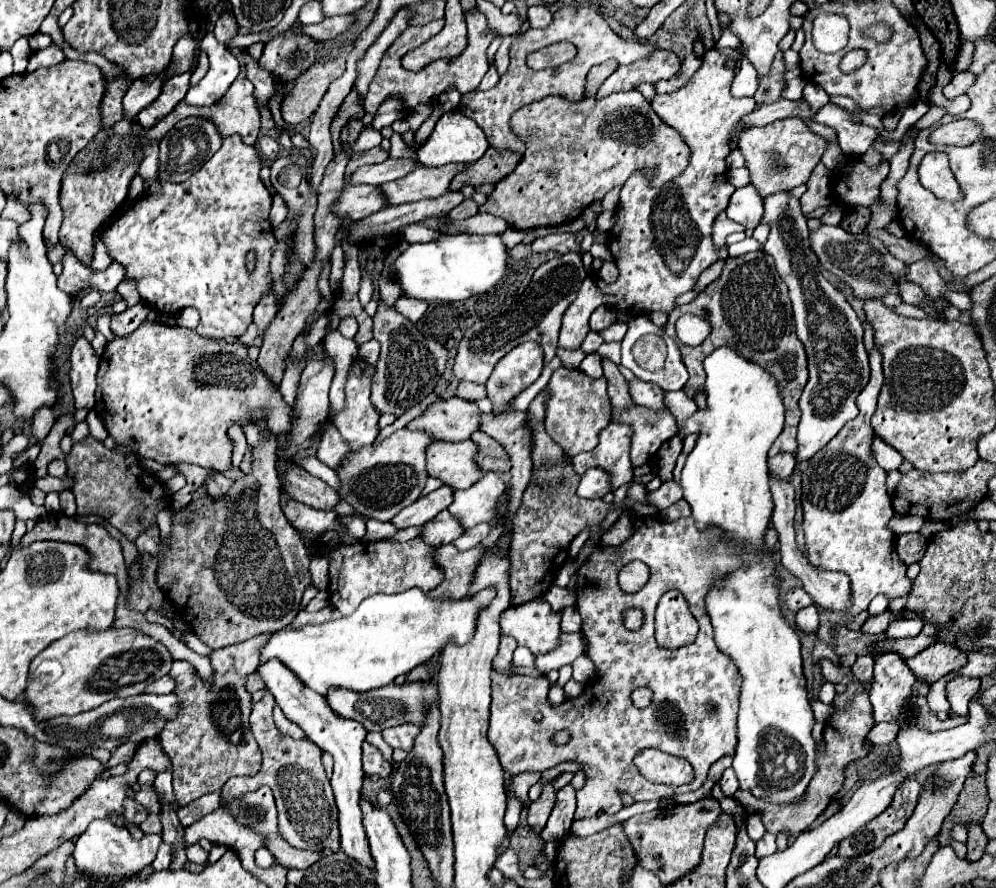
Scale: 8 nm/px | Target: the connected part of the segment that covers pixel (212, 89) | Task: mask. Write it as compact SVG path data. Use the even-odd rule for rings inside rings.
M212 33L204 35L202 51L208 53L210 69L208 69L206 77L198 85L190 87L190 91L186 93L184 101L188 101L190 105L208 107L208 105L216 103L228 91L228 87L232 85L232 81L240 73L240 63L228 51L226 45L222 45L222 43L218 43L214 39Z

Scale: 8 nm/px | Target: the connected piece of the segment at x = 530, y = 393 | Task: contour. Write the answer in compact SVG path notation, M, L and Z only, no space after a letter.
M542 379L536 381L532 387L528 387L524 393L520 393L520 397L514 399L512 409L506 415L500 415L500 417L492 417L492 413L482 413L480 415L480 429L484 433L488 433L490 437L494 437L496 441L500 441L504 445L504 449L508 449L508 455L510 455L510 461L512 461L512 469L510 469L512 499L510 499L510 505L508 505L508 525L512 525L512 515L520 507L522 491L528 487L530 477L532 477L532 429L526 427L526 425L528 425L528 405L540 389L544 389Z

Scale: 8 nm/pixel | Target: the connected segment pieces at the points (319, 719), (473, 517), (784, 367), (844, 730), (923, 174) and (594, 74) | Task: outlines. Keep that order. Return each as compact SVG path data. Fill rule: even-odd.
M272 659L266 665L260 665L256 673L262 675L268 691L276 697L276 705L286 713L286 717L292 719L296 725L300 725L310 741L314 741L322 751L328 751L334 757L334 775L332 775L330 783L332 783L336 805L338 805L338 811L340 811L338 819L340 819L342 849L348 857L352 857L360 865L372 869L372 855L368 853L368 839L366 839L366 833L362 829L362 811L360 811L360 805L358 805L358 795L360 795L362 779L364 779L360 757L362 757L362 743L364 743L368 731L360 723L336 715L328 707L328 701L326 701L324 695L318 695L316 691L308 689L280 661Z
M488 471L472 487L454 491L454 501L448 511L462 521L464 529L472 529L478 523L486 523L496 515L496 503L506 493L506 481L502 475Z
M754 251L754 253L740 255L740 257L728 257L724 269L722 269L722 275L714 283L710 283L702 293L698 293L698 297L692 303L680 305L670 313L670 319L664 327L664 331L674 341L678 341L674 323L678 317L687 313L700 313L702 317L706 317L712 323L714 329L712 329L710 337L698 347L688 347L684 343L678 343L678 347L682 351L682 359L690 373L690 379L686 383L686 395L692 397L692 393L704 391L702 363L708 353L712 353L720 345L728 345L728 347L736 349L736 353L740 353L748 361L754 361L762 369L768 369L780 387L780 395L782 395L784 409L786 409L786 423L784 423L784 431L772 443L768 455L772 457L782 451L796 453L796 445L798 445L796 429L798 429L798 421L800 421L798 399L808 381L808 369L806 369L804 345L796 337L788 289L786 289L784 281L780 279L780 275L776 273L772 257L768 257L768 253L764 253L764 251Z
M824 659L820 663L820 667L822 667L822 675L830 683L842 683L842 685L846 685L846 691L838 693L834 697L834 709L836 711L824 723L824 733L822 733L824 749L816 747L818 749L818 753L816 753L816 773L814 773L814 779L810 781L810 785L808 785L804 801L796 803L796 805L772 805L770 801L750 797L748 791L738 791L736 795L732 795L734 801L744 807L744 811L750 809L756 815L760 815L762 823L766 825L766 831L772 833L772 835L778 835L778 833L786 831L788 837L792 837L796 833L806 831L826 811L826 807L832 803L834 795L842 789L846 765L850 765L852 761L864 759L870 753L870 749L872 749L872 745L868 745L868 741L866 741L866 735L876 723L874 723L874 715L872 715L872 703L868 699L868 693L862 691L862 683L852 675L850 669L838 667L832 661L828 661L828 659Z
M930 153L920 163L920 183L928 187L934 195L948 199L948 201L960 201L962 193L958 187L958 181L954 173L950 171L948 157L944 153Z
M609 59L602 65L596 65L590 69L590 85L586 85L586 97L594 97L600 89L600 85L610 77L612 71L618 69L618 61Z

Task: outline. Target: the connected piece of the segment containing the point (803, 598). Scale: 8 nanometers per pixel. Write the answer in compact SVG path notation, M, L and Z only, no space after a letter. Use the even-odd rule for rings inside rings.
M796 587L796 589L790 589L784 597L784 603L790 611L800 611L808 605L812 605L812 597L802 589L802 587Z

